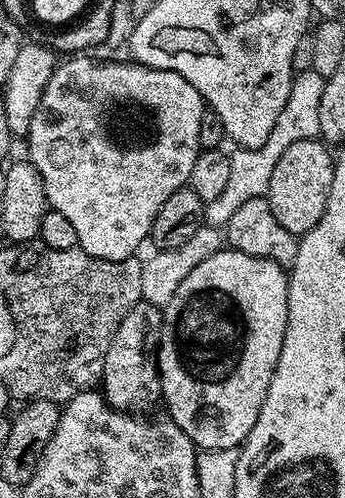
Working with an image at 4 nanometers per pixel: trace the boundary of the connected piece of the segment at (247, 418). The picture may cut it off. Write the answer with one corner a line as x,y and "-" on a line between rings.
222,247
221,251
211,254
183,282
179,290
175,290
175,298
167,302
161,318
161,343
157,350
157,371
161,374
161,400
165,404
164,411
191,438
198,449
223,450
237,448
244,444
247,434
251,434
251,426
259,418
259,410
263,410
263,402
267,398
267,390
271,386
271,378
275,374
275,366
279,362
279,354
283,350
283,338
287,334
287,302
289,301
289,278
286,269
280,268
267,258
255,258
251,254
236,252
234,248

